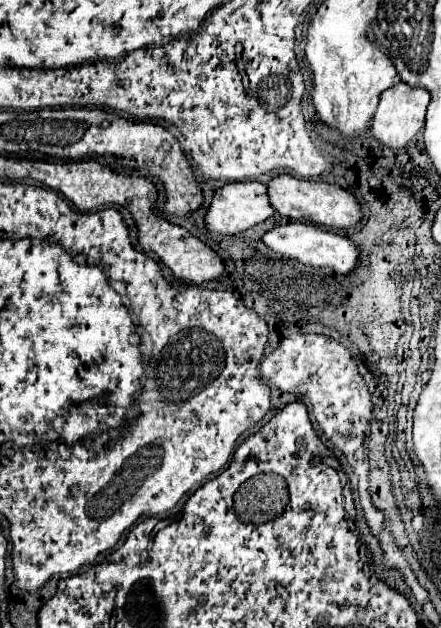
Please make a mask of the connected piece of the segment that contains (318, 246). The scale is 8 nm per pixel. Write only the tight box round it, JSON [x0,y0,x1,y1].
[262,223,358,273]

